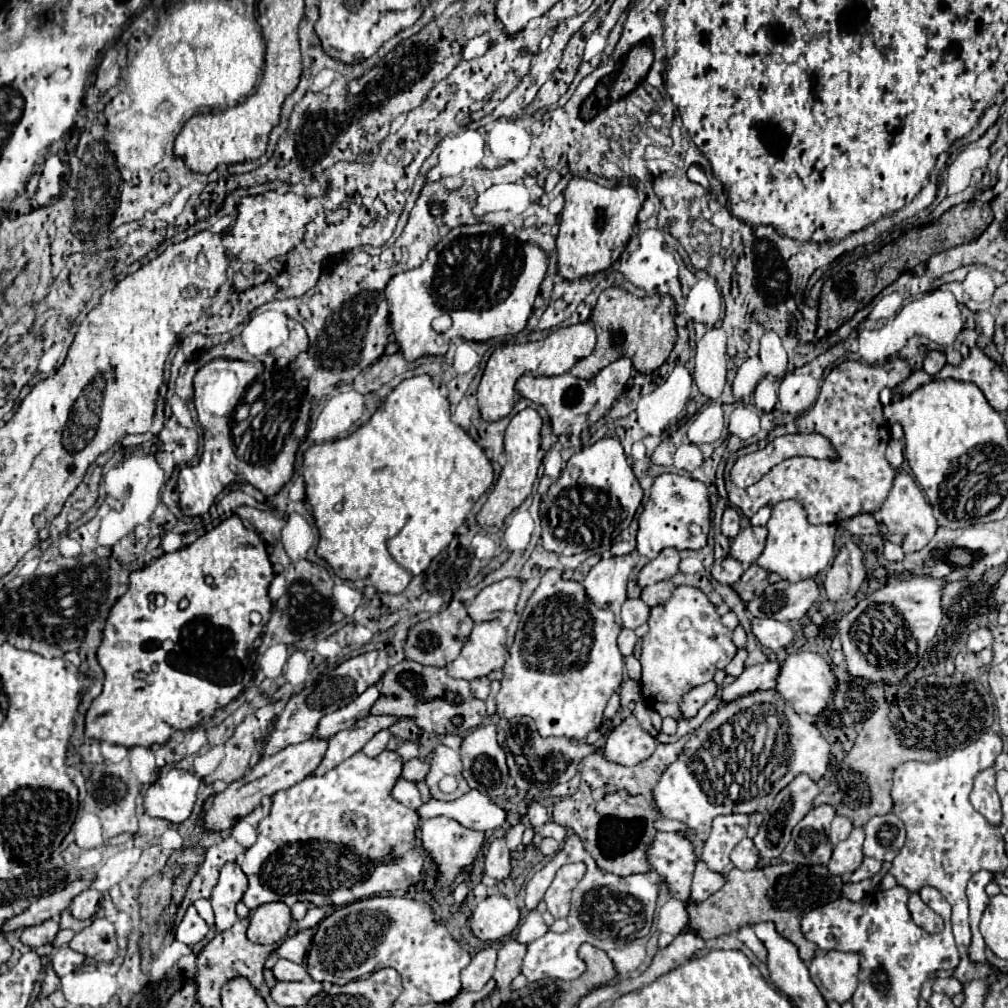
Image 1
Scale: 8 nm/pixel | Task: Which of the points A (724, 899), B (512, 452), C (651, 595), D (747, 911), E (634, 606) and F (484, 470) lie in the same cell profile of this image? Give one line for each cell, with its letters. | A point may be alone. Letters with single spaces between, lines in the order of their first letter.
A D
B
C
E
F

